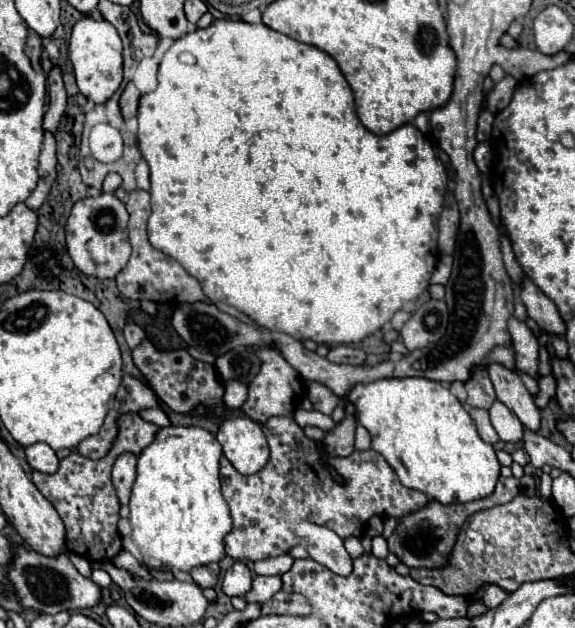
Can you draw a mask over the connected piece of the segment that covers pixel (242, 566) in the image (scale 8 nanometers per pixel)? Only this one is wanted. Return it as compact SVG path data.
M235 562L223 578L223 592L227 596L245 596L251 590L251 582L253 582L253 572L249 570L249 566L245 562Z

